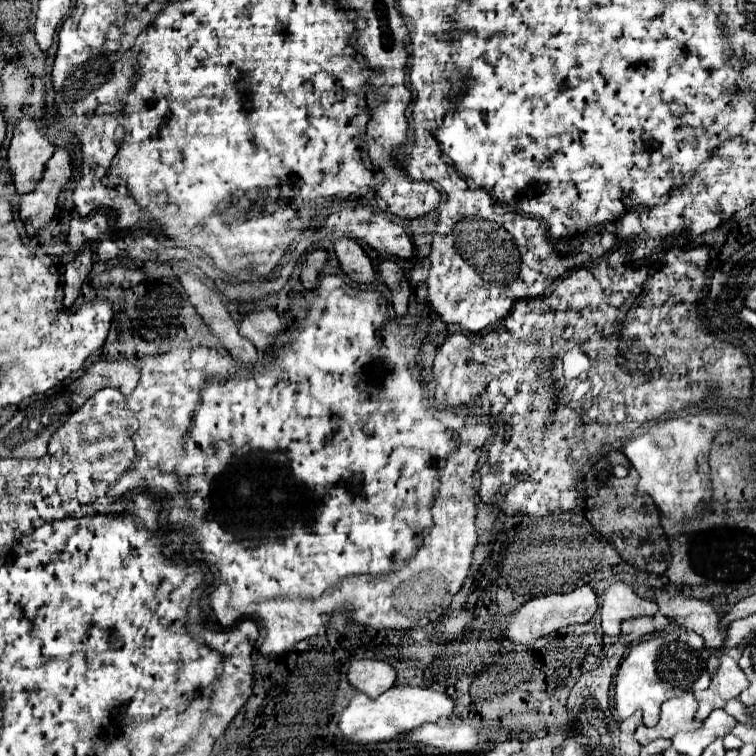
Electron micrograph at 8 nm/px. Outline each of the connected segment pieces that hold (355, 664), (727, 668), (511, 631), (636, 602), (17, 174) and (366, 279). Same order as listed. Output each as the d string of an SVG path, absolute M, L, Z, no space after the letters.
M359 659L359 661L351 661L347 681L355 689L371 697L377 697L395 685L395 669L385 661Z
M723 653L711 685L705 691L695 693L695 699L699 703L699 709L695 715L697 721L705 721L713 709L725 707L725 701L737 697L745 687L749 687L749 681L739 669L737 661L731 659L727 653Z
M589 585L577 587L575 591L565 595L541 595L541 597L529 599L521 609L507 615L507 625L503 629L503 635L515 645L531 645L539 637L549 635L559 627L565 627L571 623L587 623L593 617L595 609L597 609L597 595Z
M611 581L601 595L601 627L607 635L619 635L621 621L629 617L655 615L657 605L647 599L639 599L639 595L625 581Z
M21 117L15 121L15 133L9 147L9 167L13 175L13 183L19 193L33 191L39 181L45 163L55 153L55 145L39 131L35 119Z
M349 237L335 241L335 255L339 259L341 269L357 283L371 283L375 279L375 271L371 259L365 255L361 245Z

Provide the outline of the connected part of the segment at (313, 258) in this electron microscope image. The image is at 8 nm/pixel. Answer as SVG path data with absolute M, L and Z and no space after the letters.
M317 249L317 251L309 251L307 259L301 265L301 283L307 289L313 289L317 285L317 275L321 273L323 263L327 261L327 251L325 249Z

